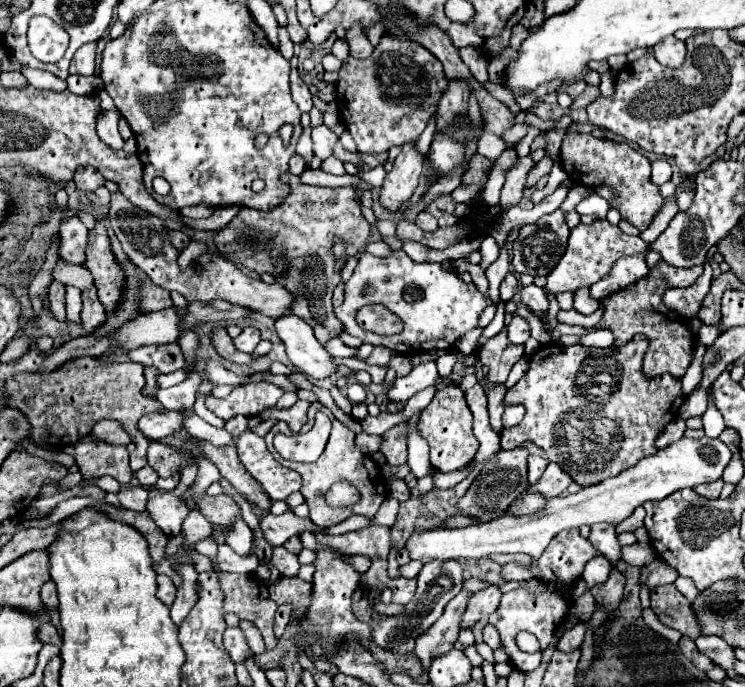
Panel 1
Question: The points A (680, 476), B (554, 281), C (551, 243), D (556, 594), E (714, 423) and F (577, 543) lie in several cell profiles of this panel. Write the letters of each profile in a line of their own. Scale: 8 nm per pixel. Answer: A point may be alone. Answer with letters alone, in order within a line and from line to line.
A
B
C
D F
E

